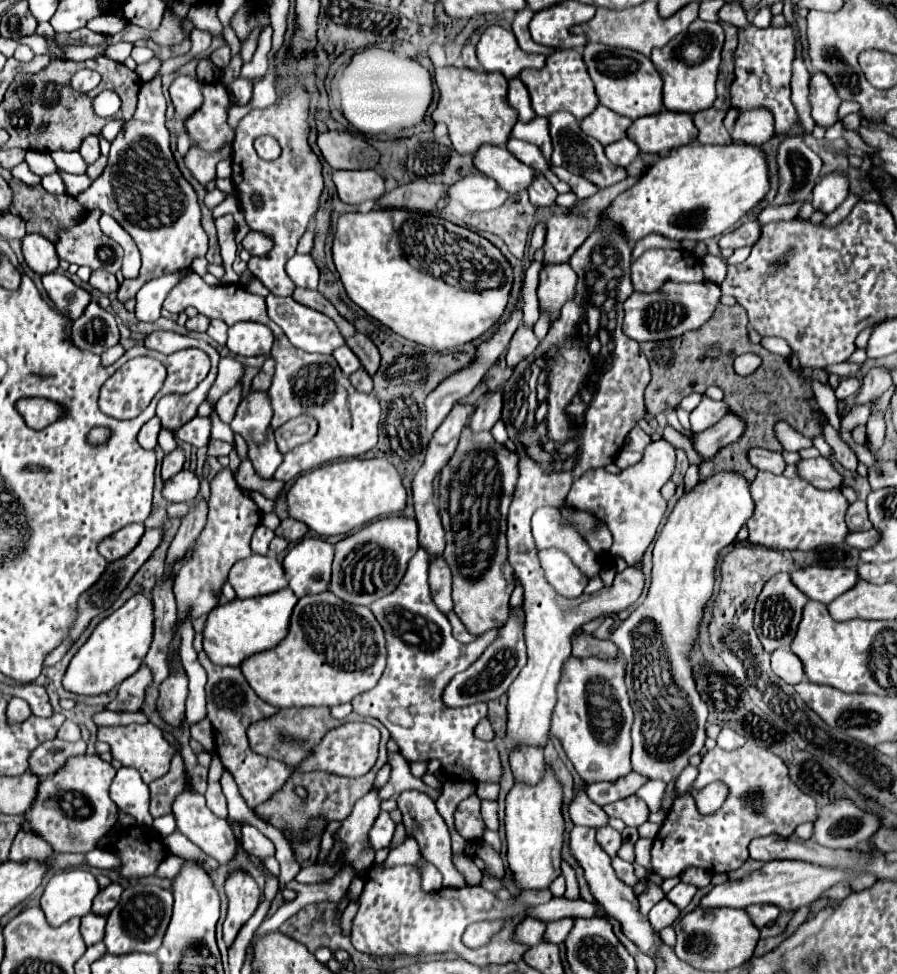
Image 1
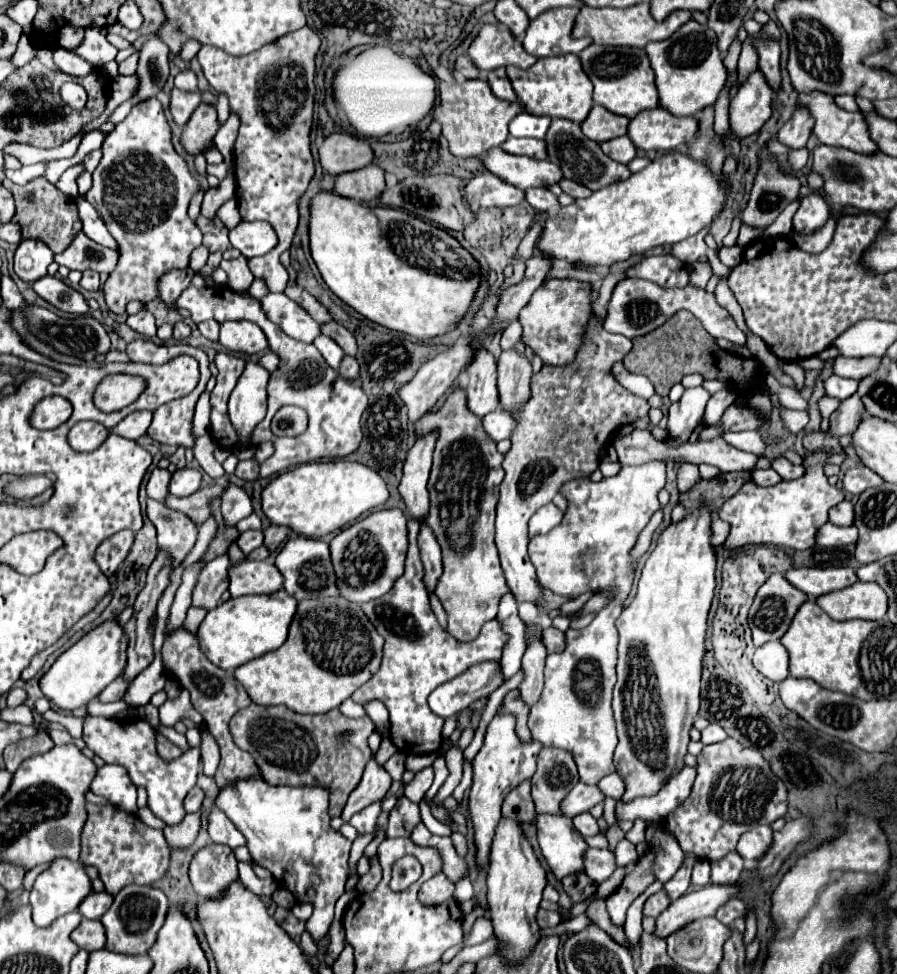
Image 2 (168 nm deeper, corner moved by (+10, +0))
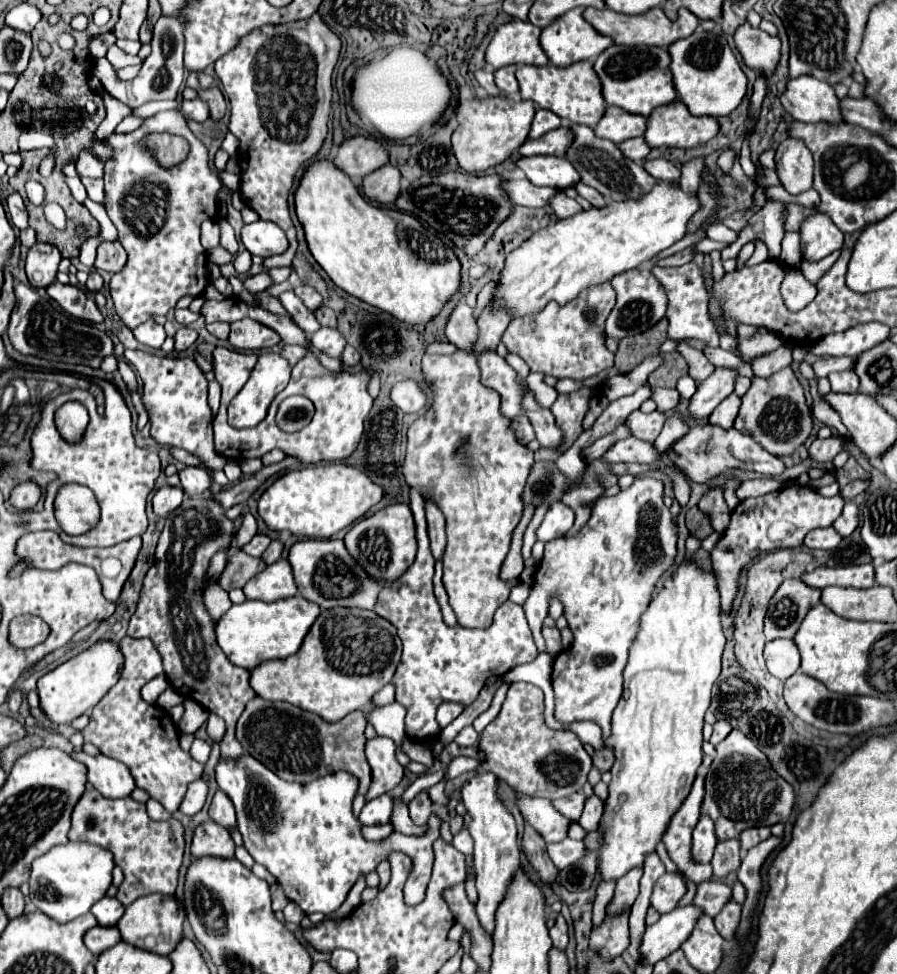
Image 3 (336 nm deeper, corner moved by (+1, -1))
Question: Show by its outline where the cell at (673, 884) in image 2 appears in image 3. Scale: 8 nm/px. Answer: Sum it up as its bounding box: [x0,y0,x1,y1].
[693,815,717,863]

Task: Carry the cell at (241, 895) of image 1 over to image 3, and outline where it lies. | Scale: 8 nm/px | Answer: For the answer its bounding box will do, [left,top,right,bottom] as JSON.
[191,821,235,859]

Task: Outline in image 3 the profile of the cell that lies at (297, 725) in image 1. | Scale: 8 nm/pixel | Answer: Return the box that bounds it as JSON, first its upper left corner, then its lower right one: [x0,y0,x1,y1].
[237,697,371,795]

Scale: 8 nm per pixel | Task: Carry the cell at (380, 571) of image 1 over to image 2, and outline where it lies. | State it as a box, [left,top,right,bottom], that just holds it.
[332,510,408,604]

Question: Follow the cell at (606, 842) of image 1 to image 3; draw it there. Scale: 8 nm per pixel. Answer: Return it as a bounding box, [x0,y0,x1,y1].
[579,795,603,831]

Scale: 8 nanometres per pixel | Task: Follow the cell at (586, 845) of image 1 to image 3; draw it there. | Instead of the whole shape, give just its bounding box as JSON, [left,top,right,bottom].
[515,791,569,843]

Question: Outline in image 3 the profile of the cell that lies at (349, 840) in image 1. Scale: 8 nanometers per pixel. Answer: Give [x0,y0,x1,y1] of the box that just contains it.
[365,737,403,799]

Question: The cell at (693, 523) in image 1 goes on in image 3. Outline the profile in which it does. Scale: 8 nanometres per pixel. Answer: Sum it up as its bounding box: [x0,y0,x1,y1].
[597,561,725,881]

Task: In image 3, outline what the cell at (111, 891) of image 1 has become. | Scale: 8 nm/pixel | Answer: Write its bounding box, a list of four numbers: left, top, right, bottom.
[91,897,125,927]

